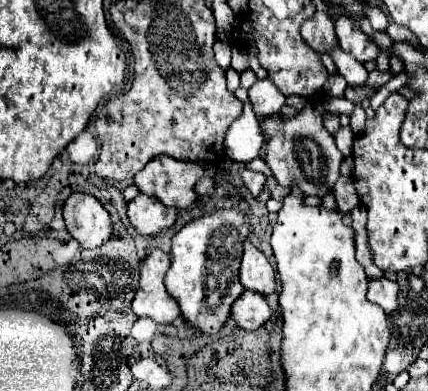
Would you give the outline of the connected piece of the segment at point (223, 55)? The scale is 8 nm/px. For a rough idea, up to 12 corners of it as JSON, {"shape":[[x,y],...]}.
{"shape":[[223,40],[213,44],[215,60],[223,70],[231,64],[231,46]]}

